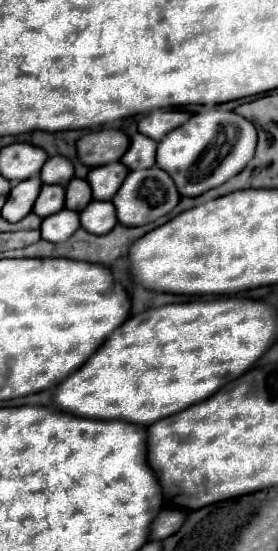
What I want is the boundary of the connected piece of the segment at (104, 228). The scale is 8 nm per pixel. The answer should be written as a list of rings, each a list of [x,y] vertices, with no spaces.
[[[91,201],[81,213],[81,227],[93,235],[105,235],[117,225],[111,201]]]

